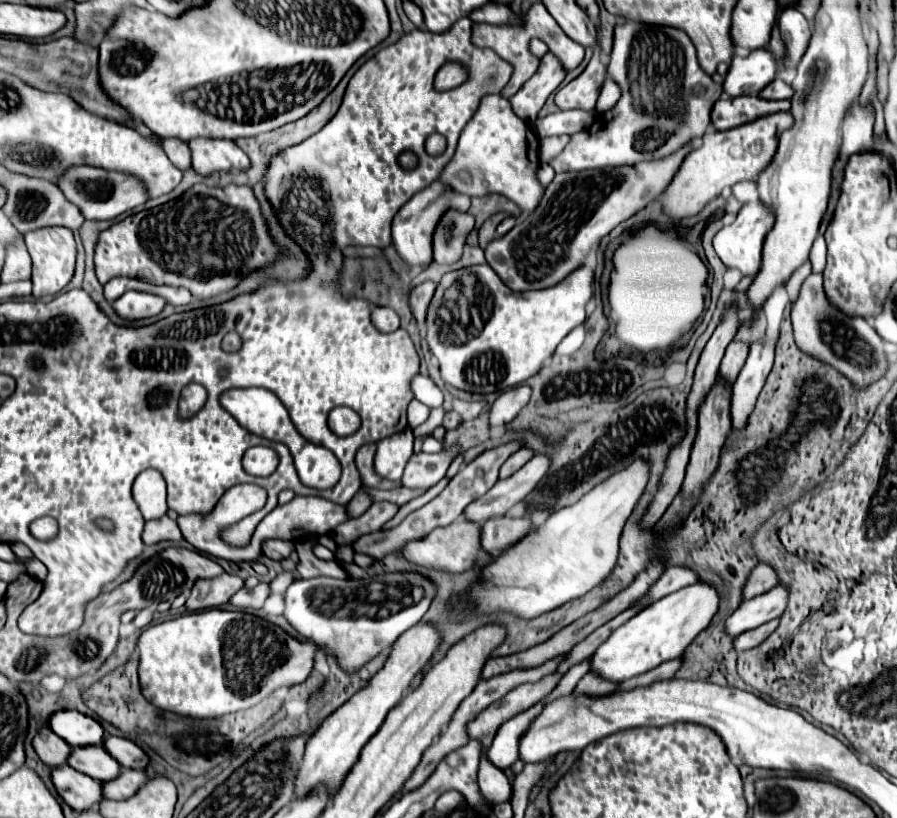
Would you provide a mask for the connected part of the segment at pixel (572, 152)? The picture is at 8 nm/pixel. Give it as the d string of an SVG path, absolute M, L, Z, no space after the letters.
M631 20L615 26L613 52L607 72L621 88L619 102L609 112L601 114L589 130L571 136L571 142L565 146L565 150L551 162L555 172L579 172L589 168L635 164L673 154L683 144L703 136L707 124L711 122L713 104L723 92L723 88L701 70L691 38L683 30L669 26L649 26Z

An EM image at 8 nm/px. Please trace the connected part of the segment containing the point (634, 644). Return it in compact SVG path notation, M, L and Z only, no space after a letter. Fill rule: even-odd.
M697 582L679 592L661 598L659 602L647 606L629 622L613 630L613 634L593 652L589 658L593 674L609 682L625 682L637 674L645 674L657 668L661 662L675 660L691 644L691 640L711 622L711 616L717 612L719 596L713 586Z

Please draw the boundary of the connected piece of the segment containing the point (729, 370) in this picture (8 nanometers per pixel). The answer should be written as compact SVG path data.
M731 342L725 350L725 356L723 356L723 362L721 362L721 368L719 368L719 374L729 380L729 382L735 382L739 370L743 368L745 360L747 360L747 352L749 352L749 344L745 342Z

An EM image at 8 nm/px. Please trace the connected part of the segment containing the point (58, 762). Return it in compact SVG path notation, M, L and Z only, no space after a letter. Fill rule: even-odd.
M43 726L39 730L39 734L33 738L33 748L39 754L39 758L51 768L59 768L59 766L67 764L67 758L69 758L71 750L73 750L63 738L59 738L47 726Z

